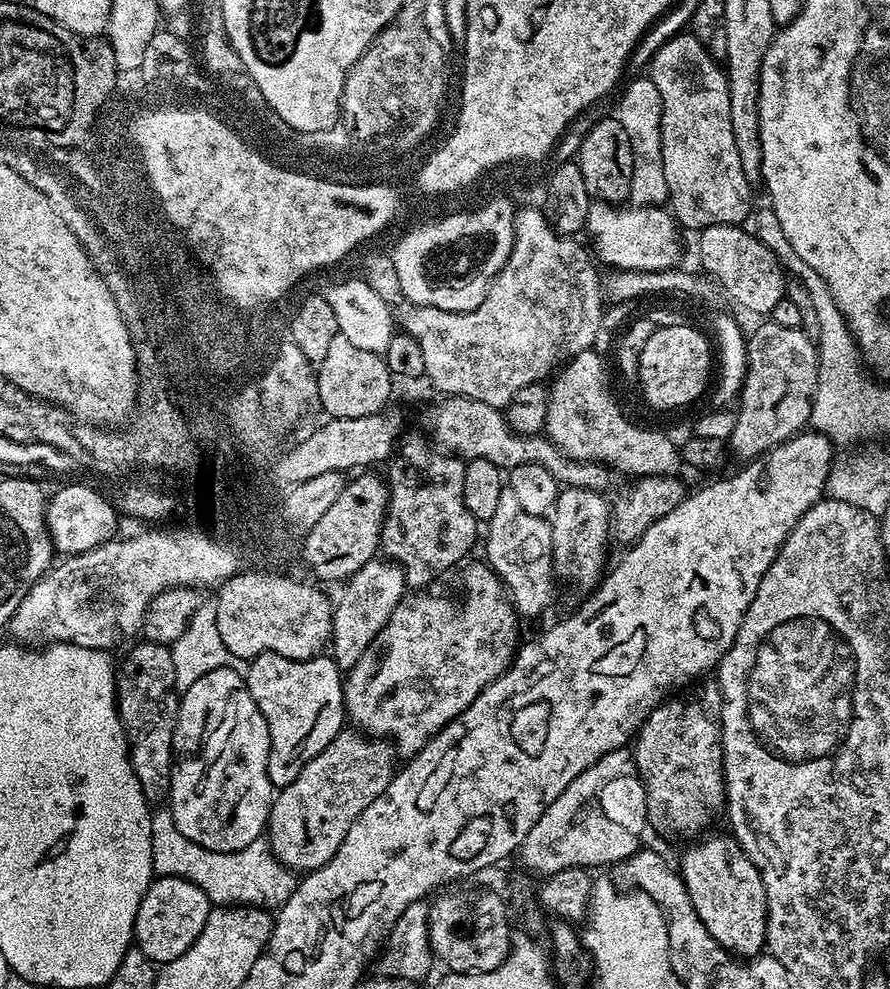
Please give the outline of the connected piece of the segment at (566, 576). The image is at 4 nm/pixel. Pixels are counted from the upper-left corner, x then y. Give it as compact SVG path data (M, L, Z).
M565 486L557 491L556 505L550 513L550 559L557 577L563 583L565 580L574 591L583 594L595 589L606 572L604 563L608 560L608 536L610 540L610 500L603 491Z

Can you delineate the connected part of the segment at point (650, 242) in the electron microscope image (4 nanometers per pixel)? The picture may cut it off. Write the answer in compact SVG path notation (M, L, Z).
M599 202L589 203L586 232L592 235L592 242L600 254L599 263L609 264L609 269L619 271L662 271L673 267L672 240L664 236L664 212L660 206L613 206Z

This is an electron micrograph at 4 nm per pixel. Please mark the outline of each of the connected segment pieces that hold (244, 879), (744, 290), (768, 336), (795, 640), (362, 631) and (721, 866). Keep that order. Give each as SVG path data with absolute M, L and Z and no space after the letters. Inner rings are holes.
M166 806L152 812L151 846L152 869L156 876L181 877L194 882L214 906L276 910L289 900L298 883L295 873L273 855L265 839L255 840L238 851L206 850L178 830L171 809Z
M719 224L699 229L700 241L696 252L700 255L700 264L724 287L724 292L740 308L748 312L771 314L774 306L785 299L785 271L776 256L759 240L748 233L739 224Z
M765 322L758 325L752 333L751 331L747 333L744 383L740 388L738 403L735 405L736 421L732 424L732 444L730 440L731 451L733 448L741 456L741 461L754 460L762 453L771 450L775 444L780 444L809 427L811 402L818 379L819 358L817 341L811 335L808 337L804 331L803 327L791 328Z
M790 616L778 620L778 624L770 626L756 644L754 660L748 672L744 672L746 682L746 720L750 724L750 732L760 750L764 750L774 760L774 748L790 758L808 758L816 756L816 768L820 766L820 758L826 756L830 746L842 734L848 720L848 690L850 690L850 674L856 674L852 644L848 636L836 628L824 616Z
M374 558L366 562L362 570L348 577L343 588L344 593L341 594L340 601L337 599L332 609L332 619L336 623L332 626L330 655L341 670L347 670L365 659L366 652L360 649L360 644L368 648L371 644L373 647L377 643L390 614L396 609L398 602L404 599L406 595L404 571L399 564L387 558ZM340 620L345 625L340 624ZM356 640L360 640L360 644Z
M712 835L689 843L692 845L685 850L679 868L684 888L690 894L694 910L698 910L698 918L702 918L706 930L710 930L712 937L726 951L737 958L755 958L765 951L768 942L768 903L764 883L735 836Z

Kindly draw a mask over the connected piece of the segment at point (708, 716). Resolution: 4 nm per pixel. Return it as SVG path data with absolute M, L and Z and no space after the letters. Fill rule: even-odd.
M704 683L659 704L634 737L634 759L644 783L648 822L651 831L664 836L696 838L707 833L708 823L726 804L724 747L720 744L720 685Z

